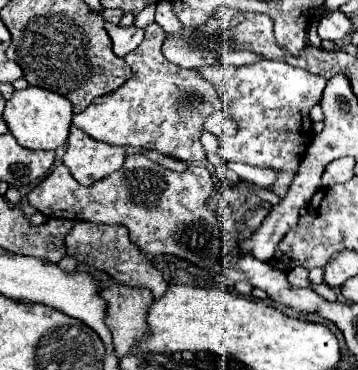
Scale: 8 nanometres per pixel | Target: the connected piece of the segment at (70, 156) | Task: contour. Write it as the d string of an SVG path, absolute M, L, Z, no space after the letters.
M72 126L68 138L68 150L62 162L70 168L72 176L80 184L90 186L100 178L116 172L124 164L124 156L126 156L124 146L104 144L88 136L78 126Z

